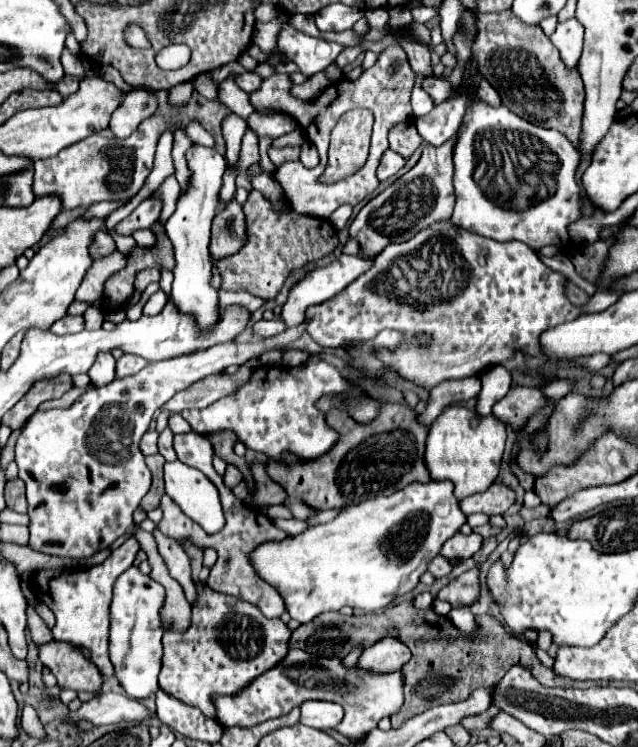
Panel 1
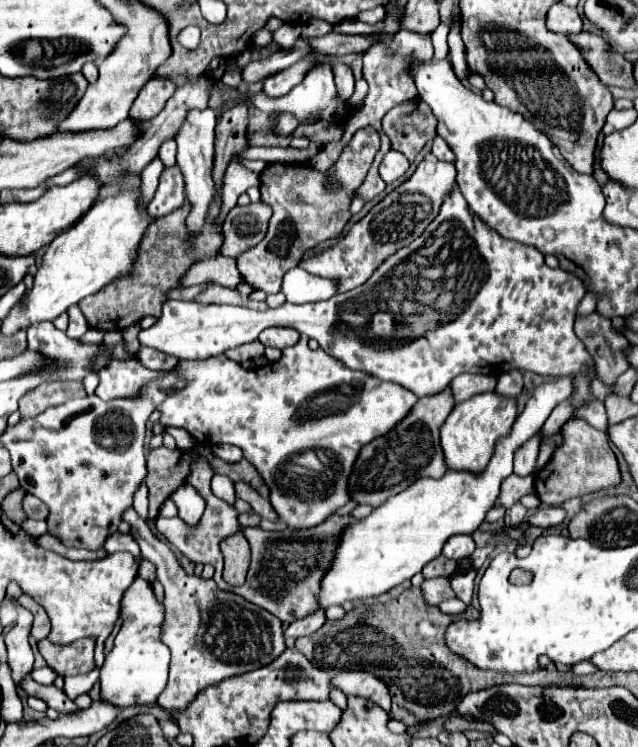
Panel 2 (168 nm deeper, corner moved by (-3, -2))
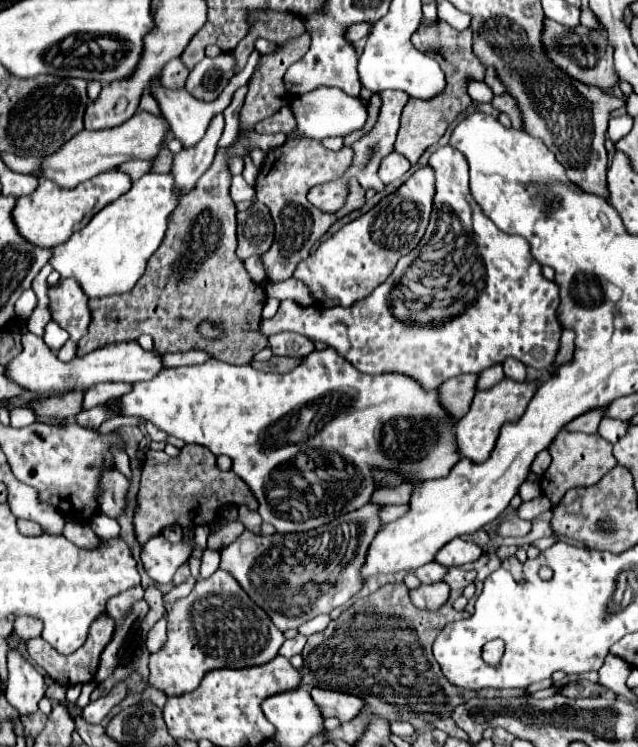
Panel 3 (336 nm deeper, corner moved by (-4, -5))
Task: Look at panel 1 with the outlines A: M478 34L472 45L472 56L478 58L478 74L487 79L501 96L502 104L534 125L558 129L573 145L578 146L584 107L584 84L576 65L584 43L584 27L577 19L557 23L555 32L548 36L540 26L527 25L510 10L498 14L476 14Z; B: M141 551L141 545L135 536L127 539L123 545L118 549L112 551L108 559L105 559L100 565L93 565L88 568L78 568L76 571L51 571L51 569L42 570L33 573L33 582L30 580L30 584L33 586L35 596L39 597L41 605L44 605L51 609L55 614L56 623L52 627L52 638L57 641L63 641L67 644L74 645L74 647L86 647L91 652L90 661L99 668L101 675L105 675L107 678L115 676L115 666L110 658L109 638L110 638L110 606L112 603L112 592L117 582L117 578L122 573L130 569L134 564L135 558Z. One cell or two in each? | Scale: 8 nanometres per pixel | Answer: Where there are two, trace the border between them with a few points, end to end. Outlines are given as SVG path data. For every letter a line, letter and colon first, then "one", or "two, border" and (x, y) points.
A: two, border (550, 36), (549, 40), (558, 51), (559, 58), (564, 66), (569, 70), (575, 68)
B: one

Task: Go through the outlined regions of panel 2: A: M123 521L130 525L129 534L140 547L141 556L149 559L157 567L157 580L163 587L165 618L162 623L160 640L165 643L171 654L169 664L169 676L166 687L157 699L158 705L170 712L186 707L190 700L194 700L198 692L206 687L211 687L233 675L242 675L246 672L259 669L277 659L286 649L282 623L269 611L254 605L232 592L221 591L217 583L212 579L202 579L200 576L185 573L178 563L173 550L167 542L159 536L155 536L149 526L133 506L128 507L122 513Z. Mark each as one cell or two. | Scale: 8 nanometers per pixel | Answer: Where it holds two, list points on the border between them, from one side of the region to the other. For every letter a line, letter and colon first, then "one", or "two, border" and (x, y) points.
A: one

